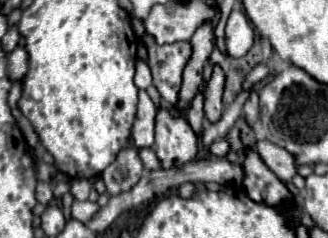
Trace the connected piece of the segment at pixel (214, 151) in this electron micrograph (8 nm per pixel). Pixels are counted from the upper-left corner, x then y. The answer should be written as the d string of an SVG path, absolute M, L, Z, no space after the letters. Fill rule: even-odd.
M218 138L216 142L212 142L212 146L208 150L216 158L226 158L226 154L230 152L230 142L226 138Z

